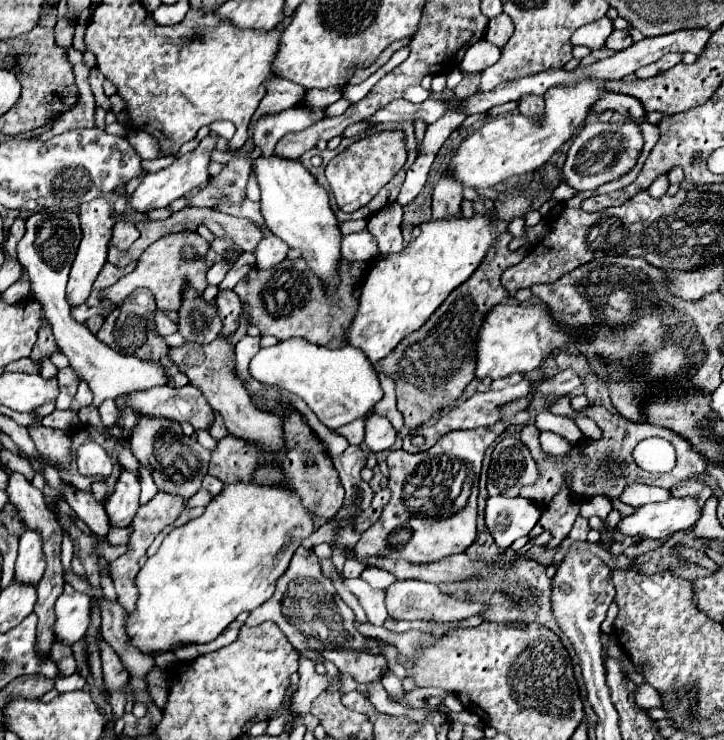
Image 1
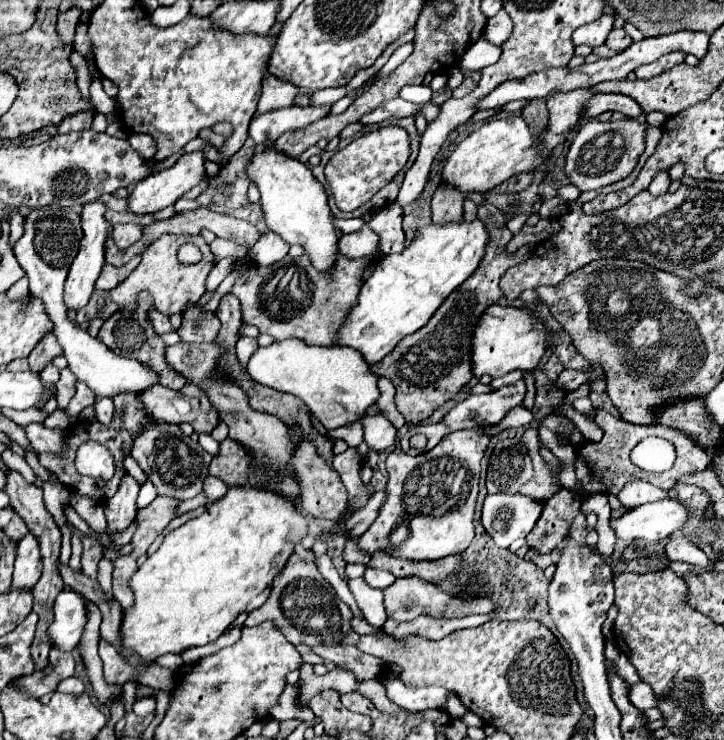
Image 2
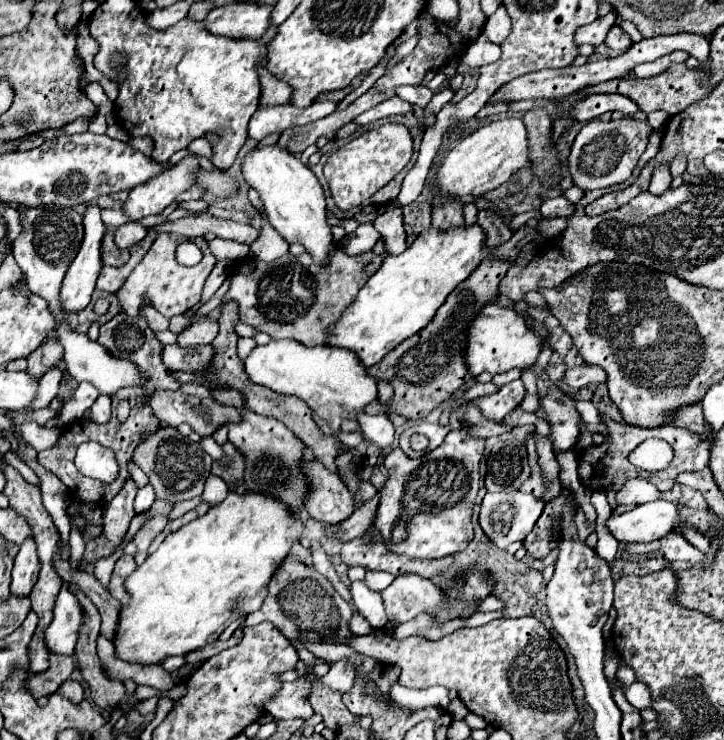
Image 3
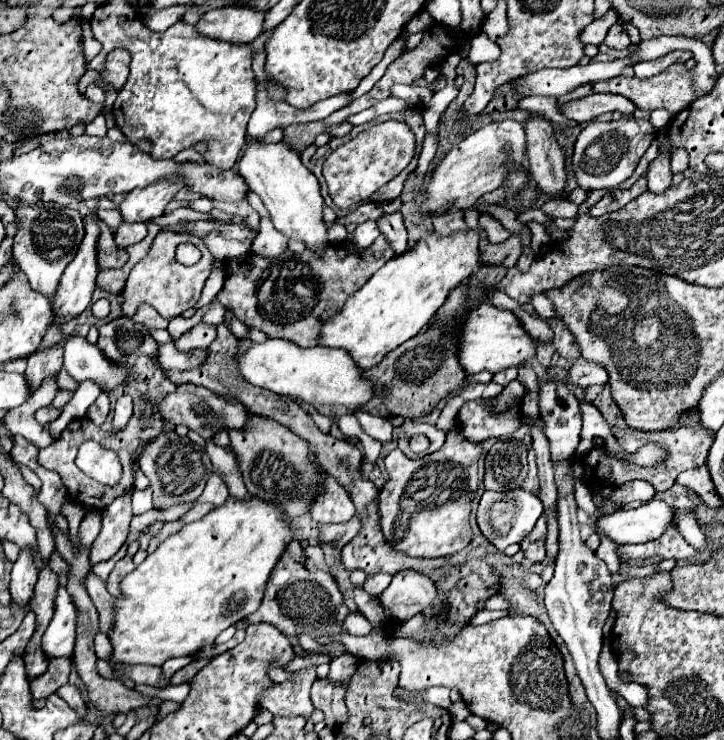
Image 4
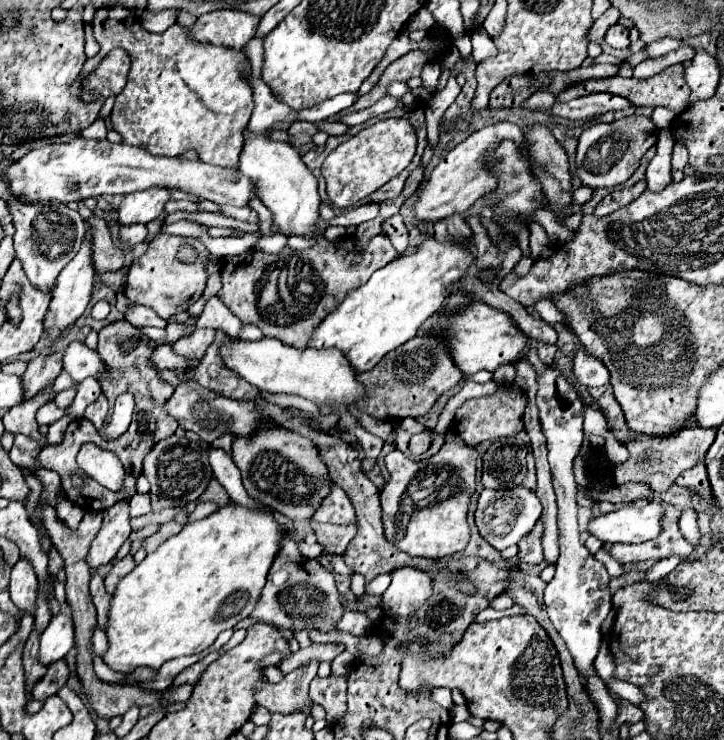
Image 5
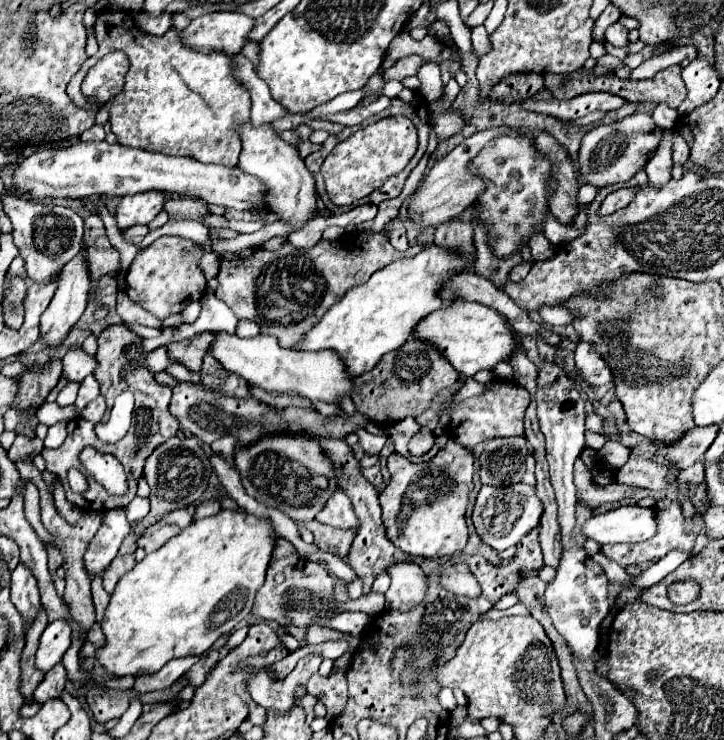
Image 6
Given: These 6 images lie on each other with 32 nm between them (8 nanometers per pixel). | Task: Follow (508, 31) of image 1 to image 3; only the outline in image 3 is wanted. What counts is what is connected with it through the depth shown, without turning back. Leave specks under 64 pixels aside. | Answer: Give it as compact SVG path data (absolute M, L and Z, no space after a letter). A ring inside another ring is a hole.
M500 6L492 16L488 16L486 26L484 26L484 34L486 34L486 38L488 38L490 42L502 44L502 42L508 38L510 28L512 28L510 16L506 14L506 8Z

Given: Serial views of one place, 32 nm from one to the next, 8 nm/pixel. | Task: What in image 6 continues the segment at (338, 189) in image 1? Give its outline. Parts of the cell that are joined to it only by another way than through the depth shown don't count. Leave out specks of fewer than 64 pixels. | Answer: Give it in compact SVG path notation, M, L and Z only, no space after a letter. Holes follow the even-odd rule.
M384 118L358 130L340 142L322 164L322 176L330 200L336 206L352 206L358 200L370 196L390 176L396 176L404 170L404 166L408 166L416 146L416 128L408 118Z

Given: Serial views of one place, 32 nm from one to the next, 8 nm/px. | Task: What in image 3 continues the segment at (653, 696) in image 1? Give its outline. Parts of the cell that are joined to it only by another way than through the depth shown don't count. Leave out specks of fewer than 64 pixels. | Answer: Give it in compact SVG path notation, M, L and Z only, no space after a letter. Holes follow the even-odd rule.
M634 682L634 684L630 684L630 686L626 686L626 698L628 698L628 702L632 704L632 706L636 706L636 708L640 708L640 710L644 710L644 708L652 708L652 694L650 694L650 688L646 686L646 684L642 684L642 682Z

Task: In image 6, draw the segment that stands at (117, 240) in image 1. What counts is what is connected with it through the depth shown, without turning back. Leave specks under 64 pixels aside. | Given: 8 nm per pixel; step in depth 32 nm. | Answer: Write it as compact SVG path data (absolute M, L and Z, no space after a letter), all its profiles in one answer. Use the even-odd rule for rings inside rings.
M132 226L132 228L128 228L128 232L122 232L124 240L128 240L132 244L142 242L146 234L148 234L148 226Z

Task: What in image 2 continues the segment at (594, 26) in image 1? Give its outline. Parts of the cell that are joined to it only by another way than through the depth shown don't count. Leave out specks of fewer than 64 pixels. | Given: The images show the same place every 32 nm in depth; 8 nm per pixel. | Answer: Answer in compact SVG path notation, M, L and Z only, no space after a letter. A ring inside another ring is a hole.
M604 16L604 18L598 18L594 20L592 24L586 24L586 26L580 26L574 34L572 34L572 42L578 46L578 44L588 44L590 48L598 48L606 42L610 30L612 30L612 24L614 24L614 16Z

